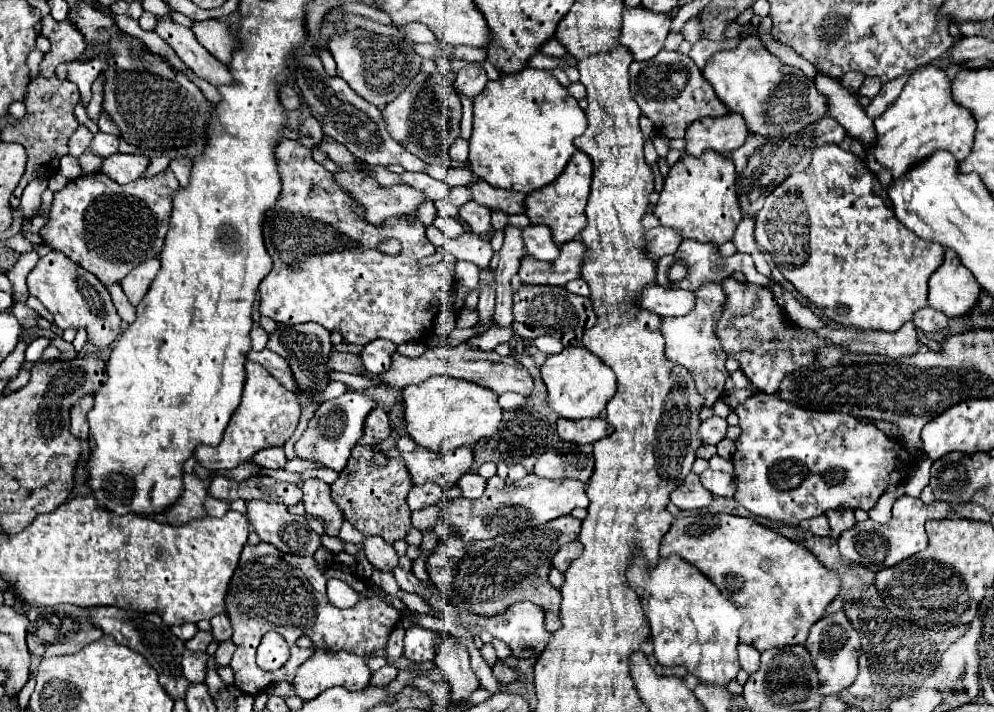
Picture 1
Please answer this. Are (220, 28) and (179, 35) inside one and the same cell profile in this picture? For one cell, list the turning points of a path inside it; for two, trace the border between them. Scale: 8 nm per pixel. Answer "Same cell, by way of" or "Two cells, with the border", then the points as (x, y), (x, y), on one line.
Two cells, with the border (191, 27), (200, 45), (207, 49), (218, 61), (227, 65)

